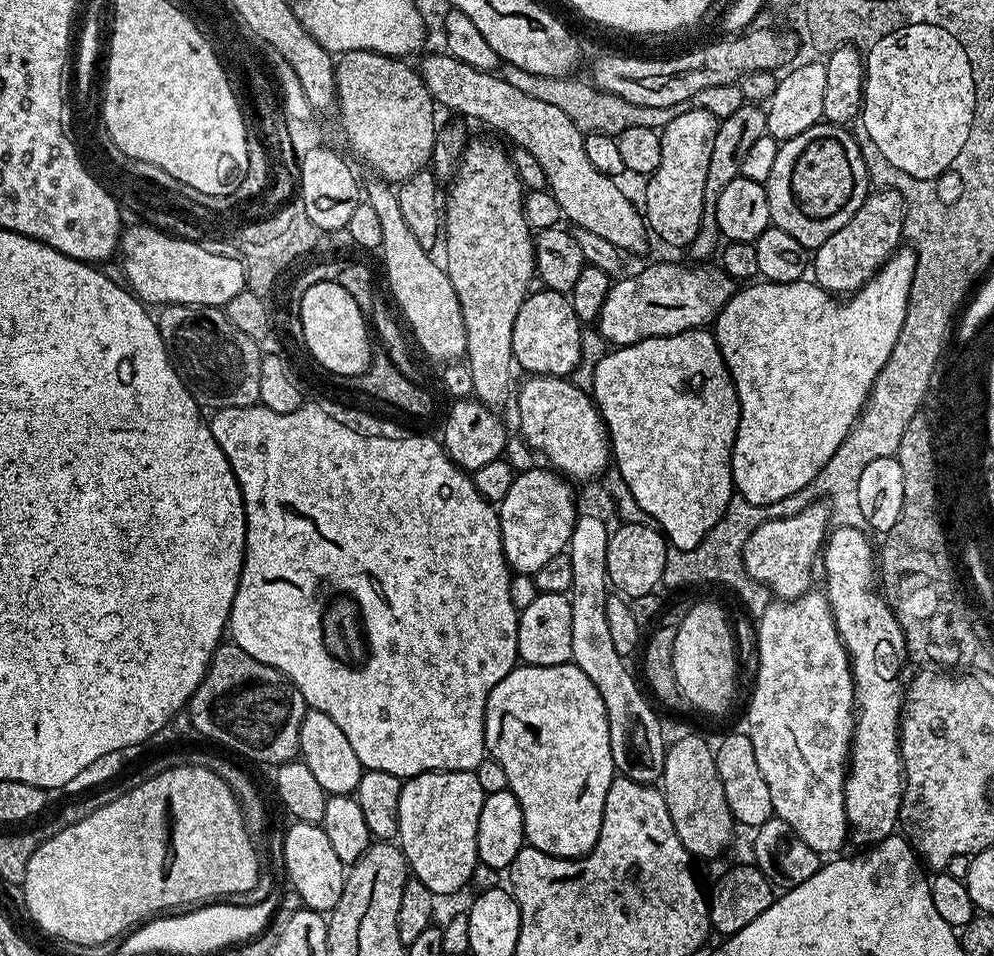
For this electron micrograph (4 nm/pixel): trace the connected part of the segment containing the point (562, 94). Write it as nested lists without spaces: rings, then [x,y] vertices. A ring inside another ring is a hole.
[[[504,64],[502,75],[510,86],[522,90],[522,94],[530,94],[530,98],[539,98],[541,102],[547,102],[549,106],[558,106],[578,126],[581,132],[604,132],[607,136],[616,136],[622,130],[630,130],[630,126],[649,127],[654,130],[662,130],[674,118],[686,114],[692,107],[691,101],[678,102],[677,105],[668,107],[634,106],[622,98],[618,98],[609,92],[602,92],[591,83],[576,80],[566,76],[543,76],[542,74],[530,74],[530,70],[518,70],[518,66]]]

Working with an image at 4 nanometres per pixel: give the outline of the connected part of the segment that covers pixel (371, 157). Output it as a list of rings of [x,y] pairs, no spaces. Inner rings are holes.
[[[354,50],[343,53],[335,61],[336,102],[340,108],[340,128],[348,139],[348,144],[364,160],[369,160],[377,168],[379,175],[389,182],[403,182],[415,172],[421,171],[431,161],[432,147],[438,131],[437,109],[430,90],[424,84],[419,71],[403,59],[384,56],[381,52]]]

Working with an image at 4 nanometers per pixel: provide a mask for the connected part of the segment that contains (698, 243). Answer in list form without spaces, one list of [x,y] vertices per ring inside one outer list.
[[[745,102],[745,104],[728,113],[726,119],[719,121],[714,138],[714,147],[710,152],[709,169],[706,170],[705,193],[703,195],[702,222],[699,224],[698,234],[687,245],[687,257],[696,264],[703,263],[708,256],[715,255],[721,241],[720,227],[718,226],[717,204],[718,197],[740,175],[743,155],[747,148],[755,143],[755,139],[767,133],[767,111],[758,104]]]

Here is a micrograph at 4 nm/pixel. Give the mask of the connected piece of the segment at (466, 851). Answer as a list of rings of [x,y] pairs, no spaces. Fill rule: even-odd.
[[[475,771],[423,772],[409,776],[401,783],[398,798],[398,847],[403,852],[408,871],[426,886],[433,897],[452,896],[468,884],[468,879],[478,869],[478,817],[482,815],[482,802],[486,793],[478,786]]]

